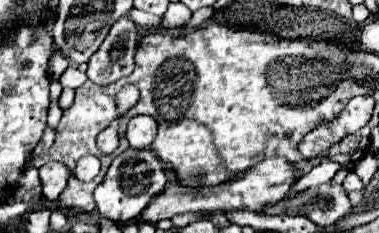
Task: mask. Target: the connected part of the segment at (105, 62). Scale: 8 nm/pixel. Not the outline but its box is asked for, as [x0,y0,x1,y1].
[88,16,140,84]

